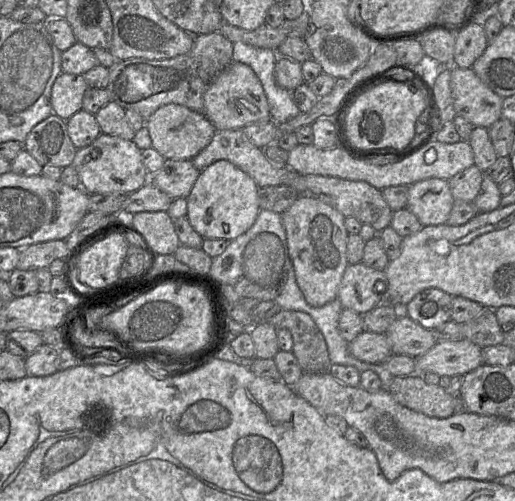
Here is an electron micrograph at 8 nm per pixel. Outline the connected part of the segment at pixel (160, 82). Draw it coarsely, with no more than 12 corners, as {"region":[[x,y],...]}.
{"region":[[221,33],[174,58],[117,60],[110,101],[144,120],[166,104],[203,112],[232,62]]}

